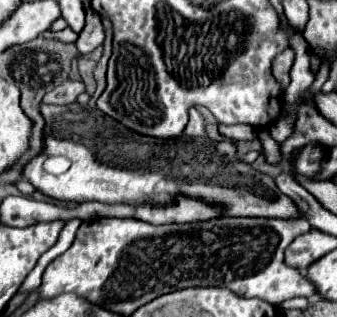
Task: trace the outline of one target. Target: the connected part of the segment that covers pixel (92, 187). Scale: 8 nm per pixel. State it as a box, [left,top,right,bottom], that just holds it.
[23,102,303,220]

